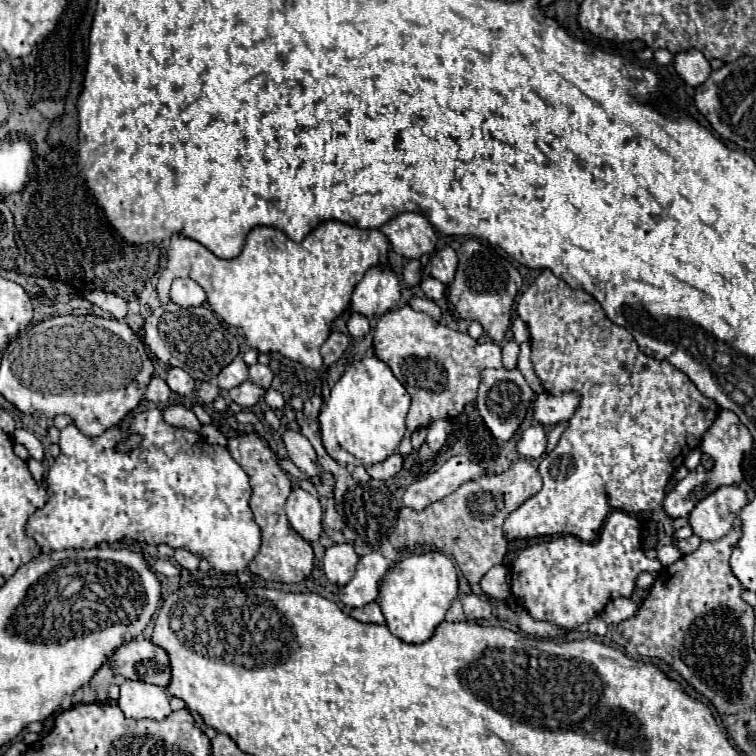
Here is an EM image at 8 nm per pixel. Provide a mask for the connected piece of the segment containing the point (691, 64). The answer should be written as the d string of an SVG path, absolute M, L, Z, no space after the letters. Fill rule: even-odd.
M689 49L685 53L677 53L675 55L675 71L679 73L679 77L691 85L691 87L699 87L701 83L707 81L707 77L711 75L711 65L709 61L703 57L701 51L697 49Z

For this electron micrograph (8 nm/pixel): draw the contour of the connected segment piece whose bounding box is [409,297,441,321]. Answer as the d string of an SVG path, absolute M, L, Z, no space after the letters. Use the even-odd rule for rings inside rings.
M413 297L413 299L409 301L409 305L411 305L415 311L423 311L423 313L431 315L435 321L441 319L441 309L439 309L437 303L431 301L431 299L425 299L425 297Z

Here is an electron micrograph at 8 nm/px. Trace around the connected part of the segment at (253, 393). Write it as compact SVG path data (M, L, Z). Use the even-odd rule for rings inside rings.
M245 381L243 385L233 387L229 391L229 397L241 407L253 407L261 395L263 395L263 389L259 385L253 385L251 381Z

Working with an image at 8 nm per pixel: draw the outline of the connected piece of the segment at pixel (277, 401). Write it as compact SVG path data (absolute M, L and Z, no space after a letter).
M267 389L267 393L265 393L265 403L275 411L275 409L283 409L283 405L285 405L285 401L283 401L283 395L279 393L279 391L275 391L275 389Z

